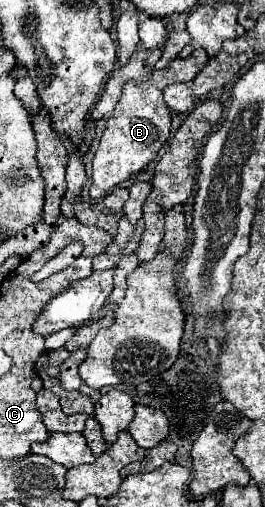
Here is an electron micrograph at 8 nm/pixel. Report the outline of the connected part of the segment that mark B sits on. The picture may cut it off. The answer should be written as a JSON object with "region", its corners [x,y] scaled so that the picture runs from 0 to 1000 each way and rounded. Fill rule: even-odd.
{"region":[[[751,95],[713,114],[660,114],[630,134],[577,138],[562,154],[494,158],[472,166],[464,189],[404,237],[404,252],[381,268],[374,296],[351,312],[351,347],[336,371],[343,391],[374,394],[404,387],[449,363],[540,339],[600,308],[600,296],[630,284],[645,264],[645,217],[615,197],[615,174],[638,162],[660,166],[728,158],[781,122],[789,122],[781,103]]]}

